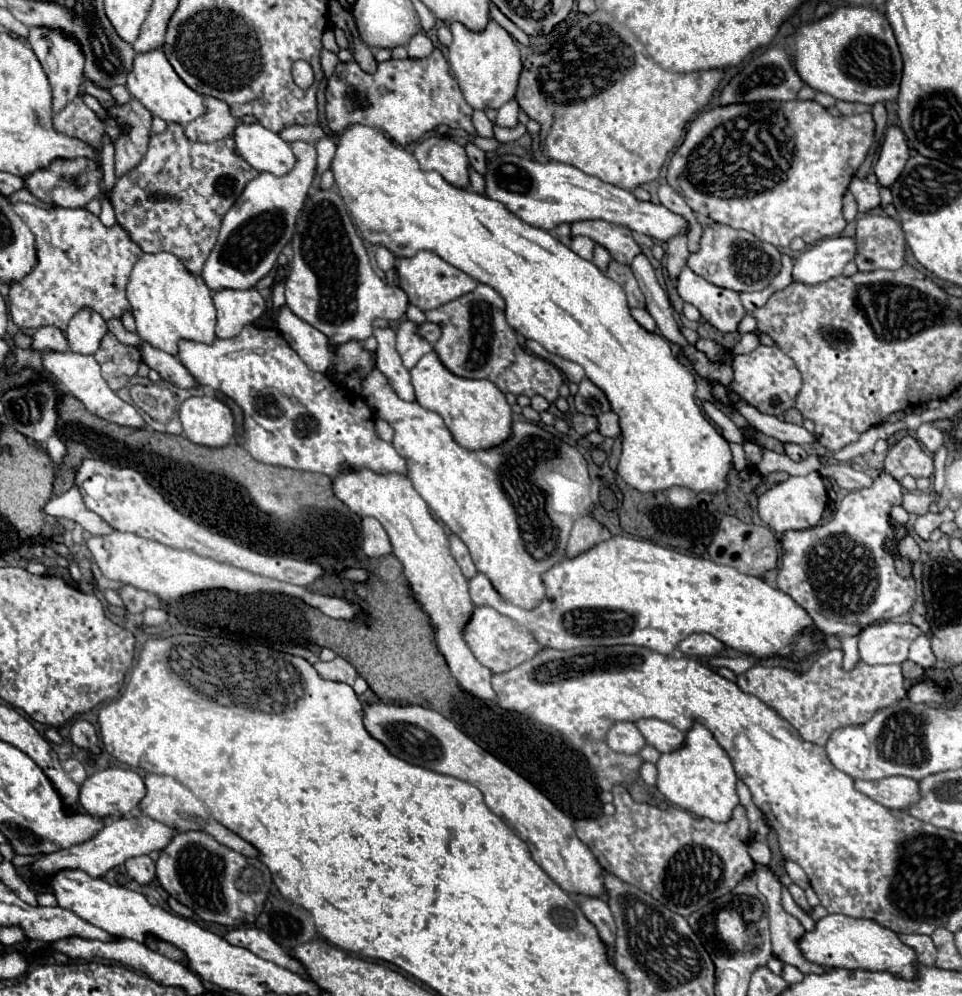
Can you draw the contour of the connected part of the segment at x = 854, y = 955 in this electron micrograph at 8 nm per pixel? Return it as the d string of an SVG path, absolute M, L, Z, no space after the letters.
M827 915L817 921L815 931L805 933L799 941L799 947L805 959L827 965L827 967L845 967L845 969L869 969L869 971L891 971L905 979L915 975L917 959L915 951L903 945L891 929L869 921L869 919L853 919L847 915Z

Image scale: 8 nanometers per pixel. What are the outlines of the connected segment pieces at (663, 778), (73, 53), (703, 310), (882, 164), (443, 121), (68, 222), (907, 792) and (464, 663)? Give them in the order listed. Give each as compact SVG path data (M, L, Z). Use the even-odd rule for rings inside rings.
M693 723L693 727L685 733L685 743L681 749L661 753L655 767L657 767L657 789L673 805L697 817L707 817L711 821L729 821L733 807L739 803L735 791L737 775L725 749L701 723Z
M31 27L29 37L27 37L33 53L37 55L43 71L47 73L47 79L53 89L53 111L61 111L71 99L77 97L79 87L83 83L83 65L85 65L85 55L81 51L81 45L73 35L65 35L63 31L49 29L49 27ZM53 59L55 59L55 69L53 69Z
M683 267L677 277L677 293L685 303L695 305L705 321L723 333L735 333L745 315L739 293L705 281L689 267Z
M889 127L885 141L881 145L879 159L875 163L875 175L879 179L879 185L891 187L899 173L903 171L905 163L909 159L909 147L907 147L907 137L899 127Z
M439 47L433 49L429 57L423 59L389 59L385 63L379 63L377 71L373 75L365 73L355 61L339 63L335 67L335 73L329 77L327 91L325 91L325 115L329 129L333 133L341 133L347 125L351 123L361 123L361 125L373 125L383 129L393 141L399 145L413 145L419 137L423 137L427 131L431 131L437 125L447 125L451 129L465 129L469 135L475 135L475 127L471 121L473 109L465 101L457 79L449 73L449 63Z
M15 203L15 213L29 225L37 239L37 267L19 283L11 285L9 291L9 313L15 325L23 329L37 329L43 325L55 325L59 329L67 329L69 319L81 307L93 307L105 321L111 317L121 317L123 311L129 311L129 303L125 297L125 285L129 281L129 273L135 261L143 255L139 245L135 245L127 231L121 225L103 227L97 215L89 213L87 209L65 209L65 207L51 207L41 209L31 203Z
M885 777L879 781L855 781L855 789L889 809L909 809L919 799L919 783L909 777Z
M345 467L341 475L333 477L331 491L355 515L375 517L383 525L393 545L393 555L403 565L403 575L411 585L413 599L429 615L429 625L435 633L435 645L445 657L451 675L471 695L485 701L495 701L497 695L491 687L493 673L475 659L465 639L461 639L461 627L465 627L465 619L469 619L469 611L473 611L467 579L461 575L461 569L449 553L449 541L443 525L433 519L427 503L413 489L411 481L397 473L377 475L369 469L353 471L353 467Z

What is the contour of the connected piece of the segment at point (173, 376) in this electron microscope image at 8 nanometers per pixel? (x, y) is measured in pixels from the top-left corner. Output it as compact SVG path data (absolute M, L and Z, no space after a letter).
M145 341L139 345L139 353L141 353L141 359L151 369L155 369L165 381L169 381L169 383L173 383L177 387L193 387L193 385L197 385L177 357L173 357L173 355L161 351L161 349L155 349Z

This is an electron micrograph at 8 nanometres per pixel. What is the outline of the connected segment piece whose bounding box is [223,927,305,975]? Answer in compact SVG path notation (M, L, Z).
M243 927L243 929L233 929L233 931L225 933L223 939L227 943L233 943L237 947L245 947L245 949L253 951L257 957L261 957L265 961L273 961L273 963L277 963L277 965L281 965L285 969L291 969L295 973L305 975L303 965L297 959L289 957L289 953L283 951L265 931Z

